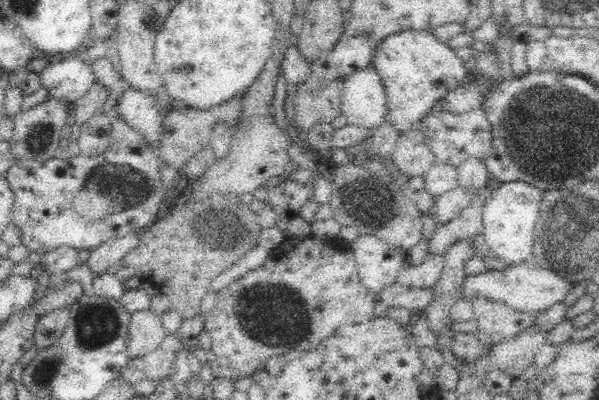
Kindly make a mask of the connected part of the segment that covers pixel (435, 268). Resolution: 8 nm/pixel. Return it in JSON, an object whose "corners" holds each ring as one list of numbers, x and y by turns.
{"corners":[[443,254,440,256,428,255,421,264,410,265,404,270,400,270,398,284,410,286,410,288,432,288,442,272]]}

